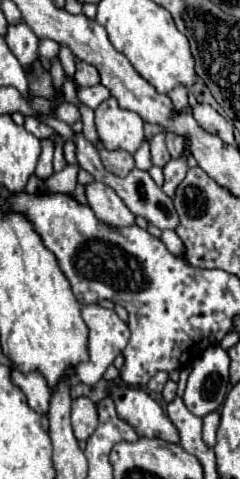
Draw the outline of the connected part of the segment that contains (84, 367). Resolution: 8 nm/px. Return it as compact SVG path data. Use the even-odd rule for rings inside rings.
M96 303L82 307L82 319L90 329L90 359L78 365L78 377L82 383L94 385L102 379L104 371L112 365L114 357L124 351L130 339L130 329L116 315L114 309L104 309Z

